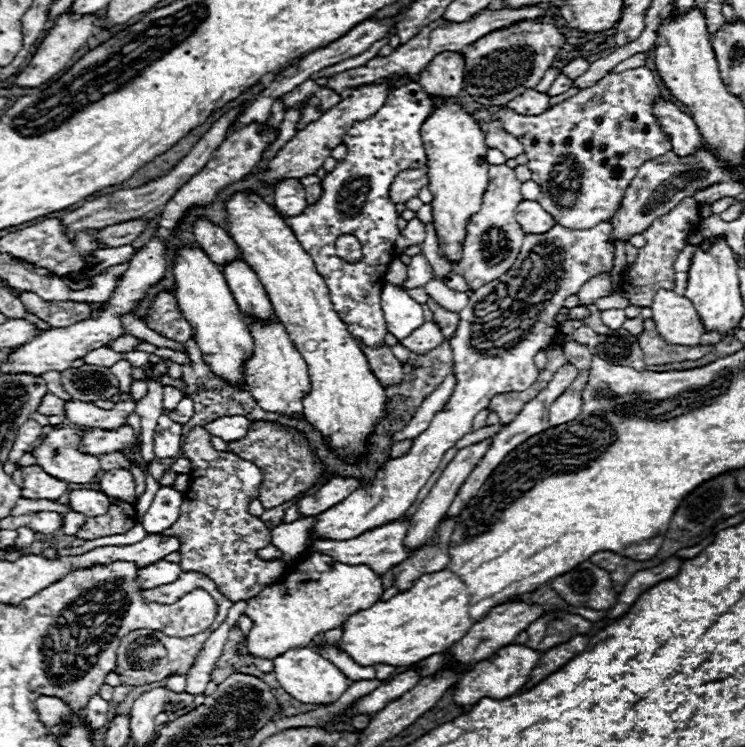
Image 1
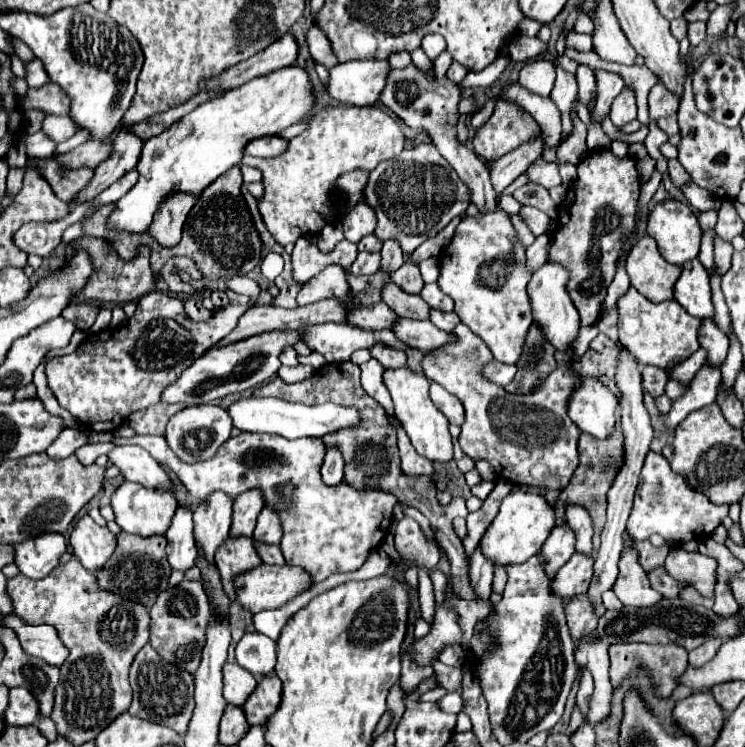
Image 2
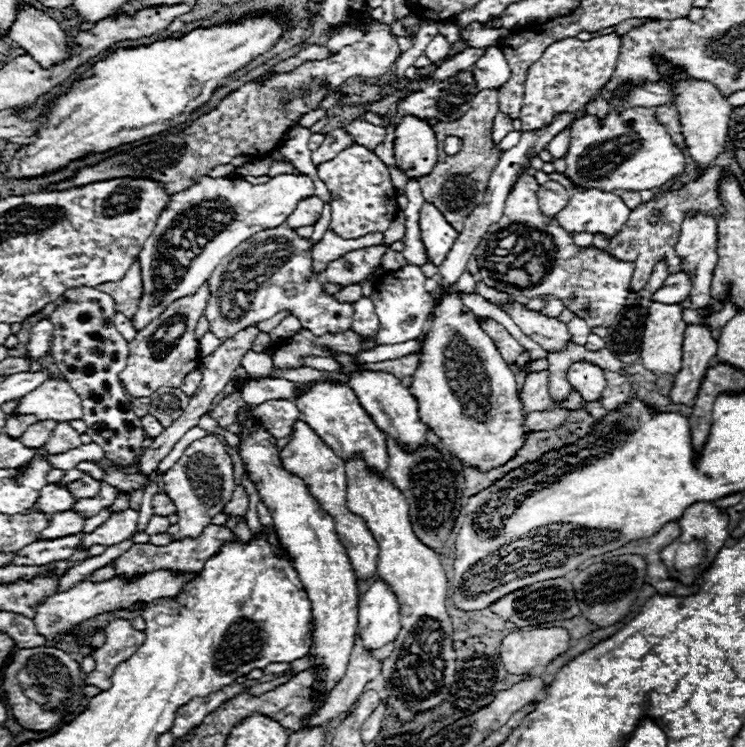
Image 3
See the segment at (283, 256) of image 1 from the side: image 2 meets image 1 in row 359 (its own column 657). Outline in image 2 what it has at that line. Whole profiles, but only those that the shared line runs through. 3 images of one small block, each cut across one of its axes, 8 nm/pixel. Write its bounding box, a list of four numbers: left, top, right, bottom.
[616,288,700,370]

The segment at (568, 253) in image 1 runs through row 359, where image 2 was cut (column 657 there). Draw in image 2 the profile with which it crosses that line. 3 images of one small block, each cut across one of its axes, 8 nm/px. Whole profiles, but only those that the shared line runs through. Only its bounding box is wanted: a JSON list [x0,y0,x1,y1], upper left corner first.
[628,452,728,546]

